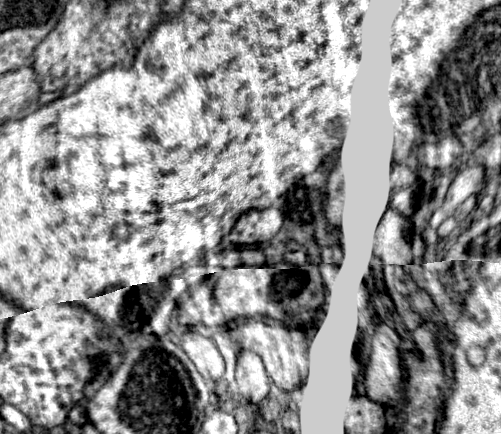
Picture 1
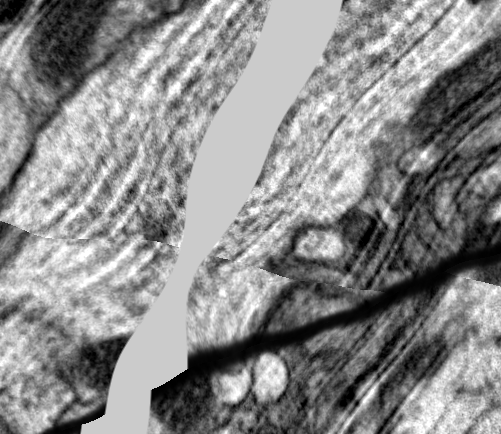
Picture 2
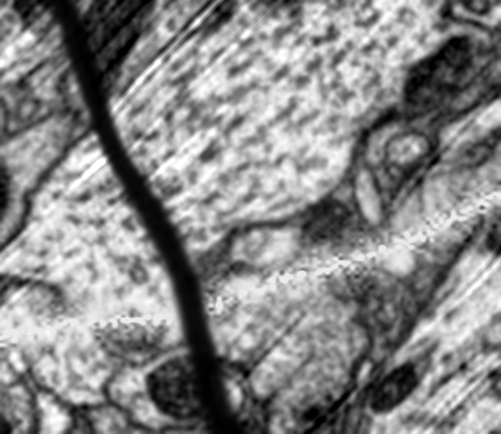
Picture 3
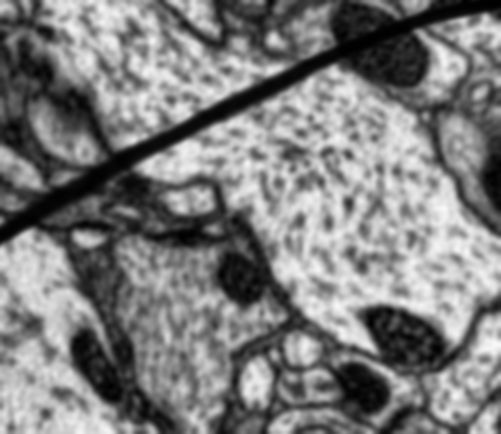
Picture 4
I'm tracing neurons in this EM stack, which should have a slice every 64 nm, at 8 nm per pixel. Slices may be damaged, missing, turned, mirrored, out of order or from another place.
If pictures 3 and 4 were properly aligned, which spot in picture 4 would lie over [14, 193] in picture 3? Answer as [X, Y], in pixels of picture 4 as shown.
[464, 175]

